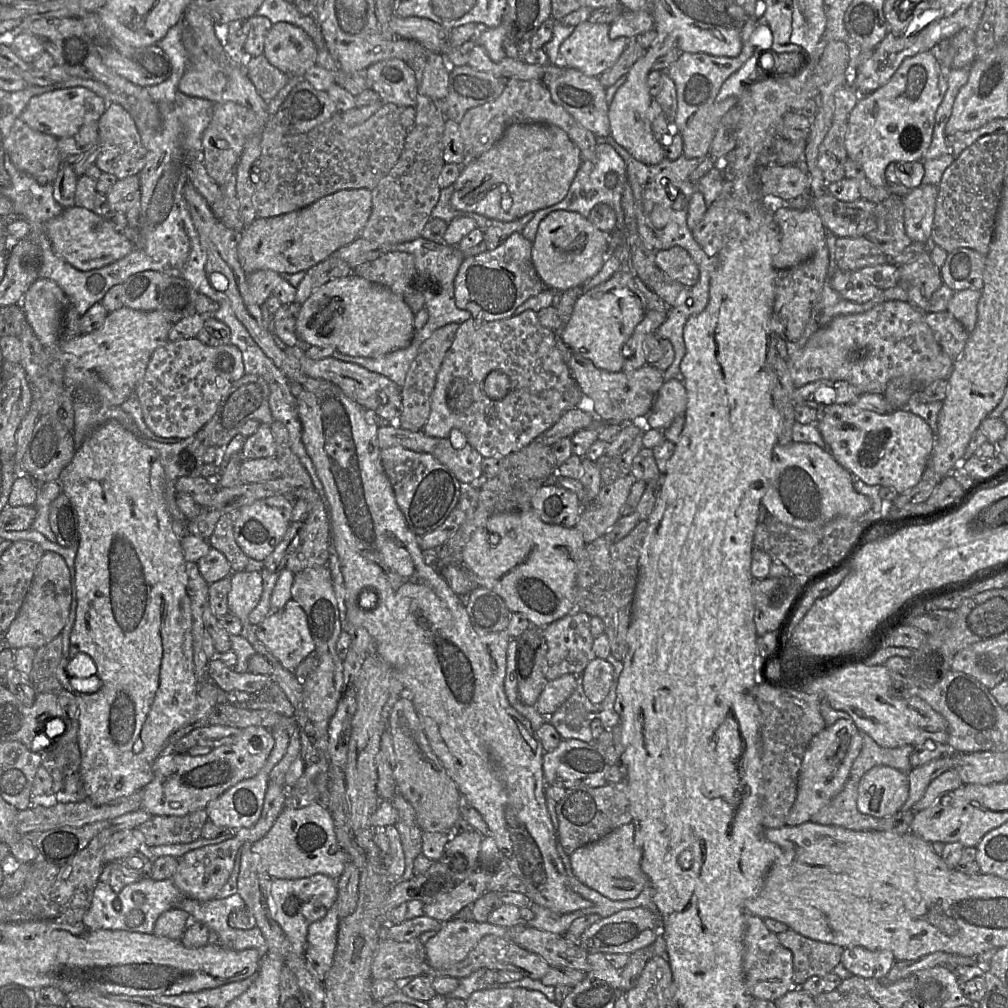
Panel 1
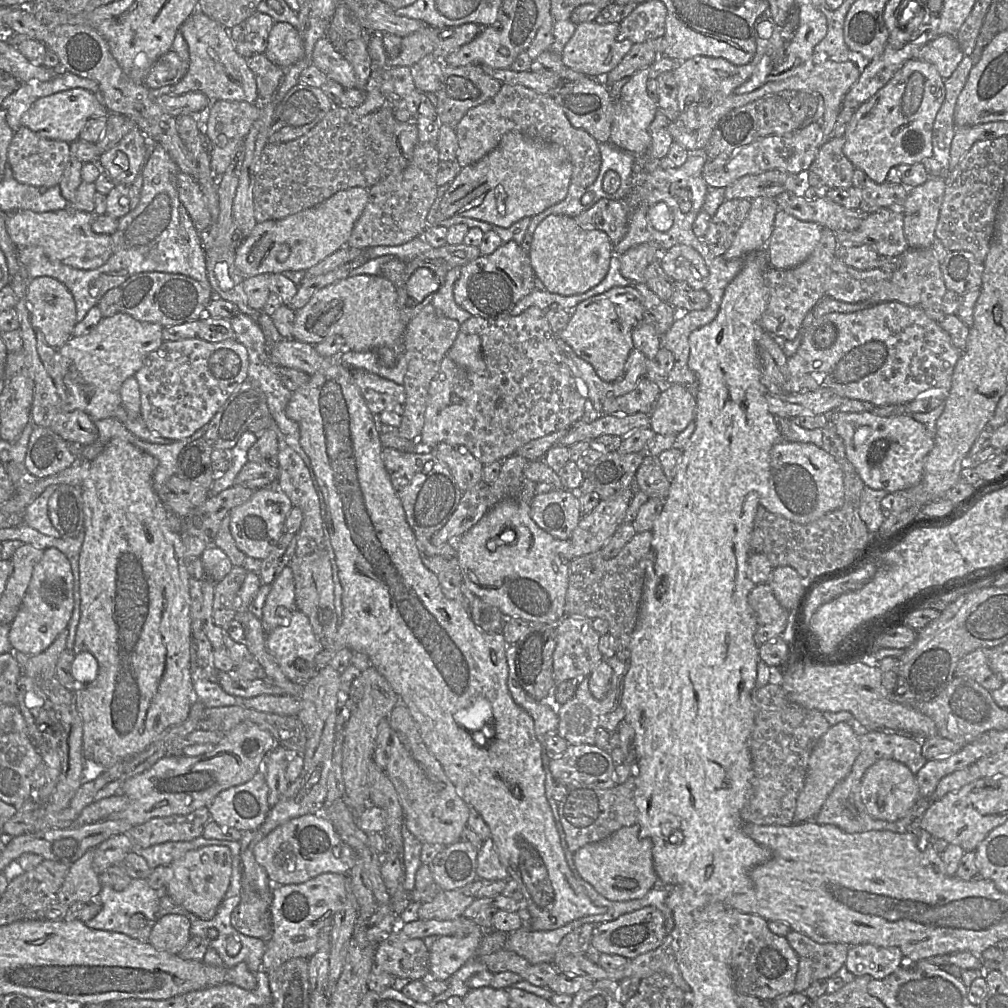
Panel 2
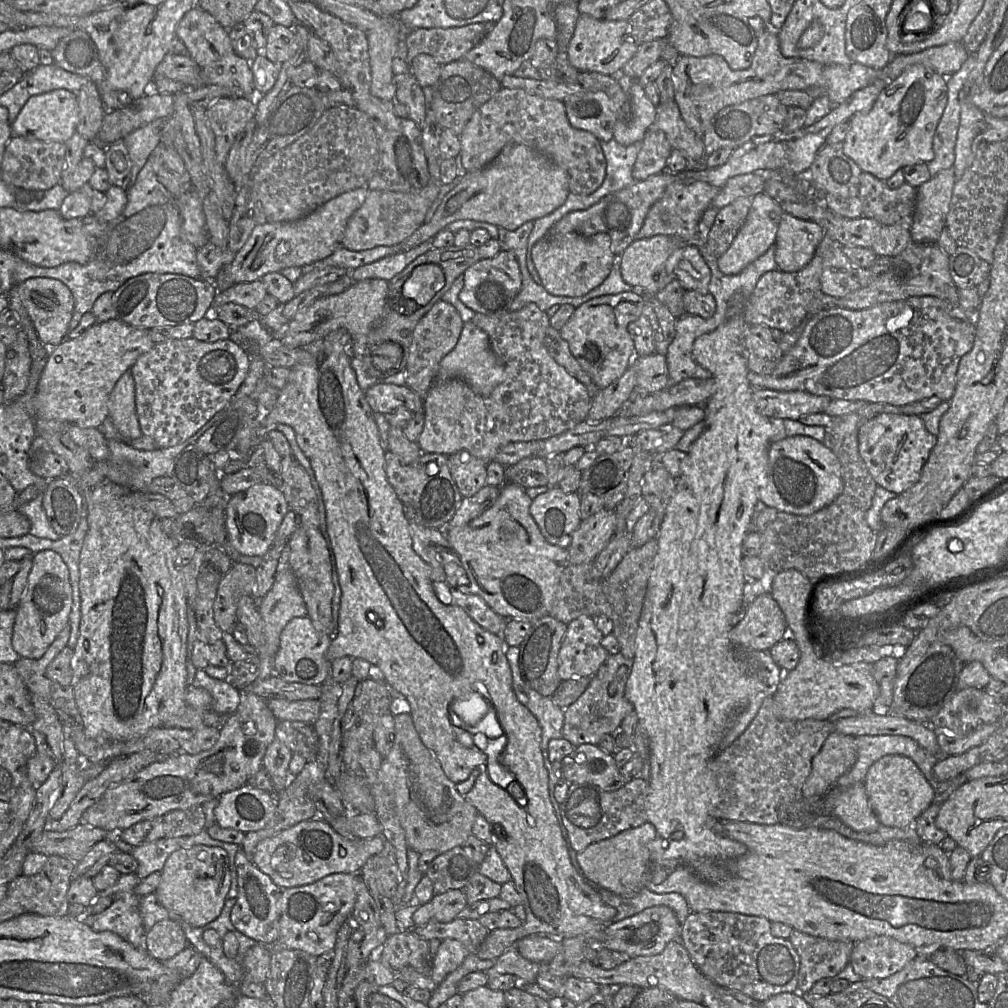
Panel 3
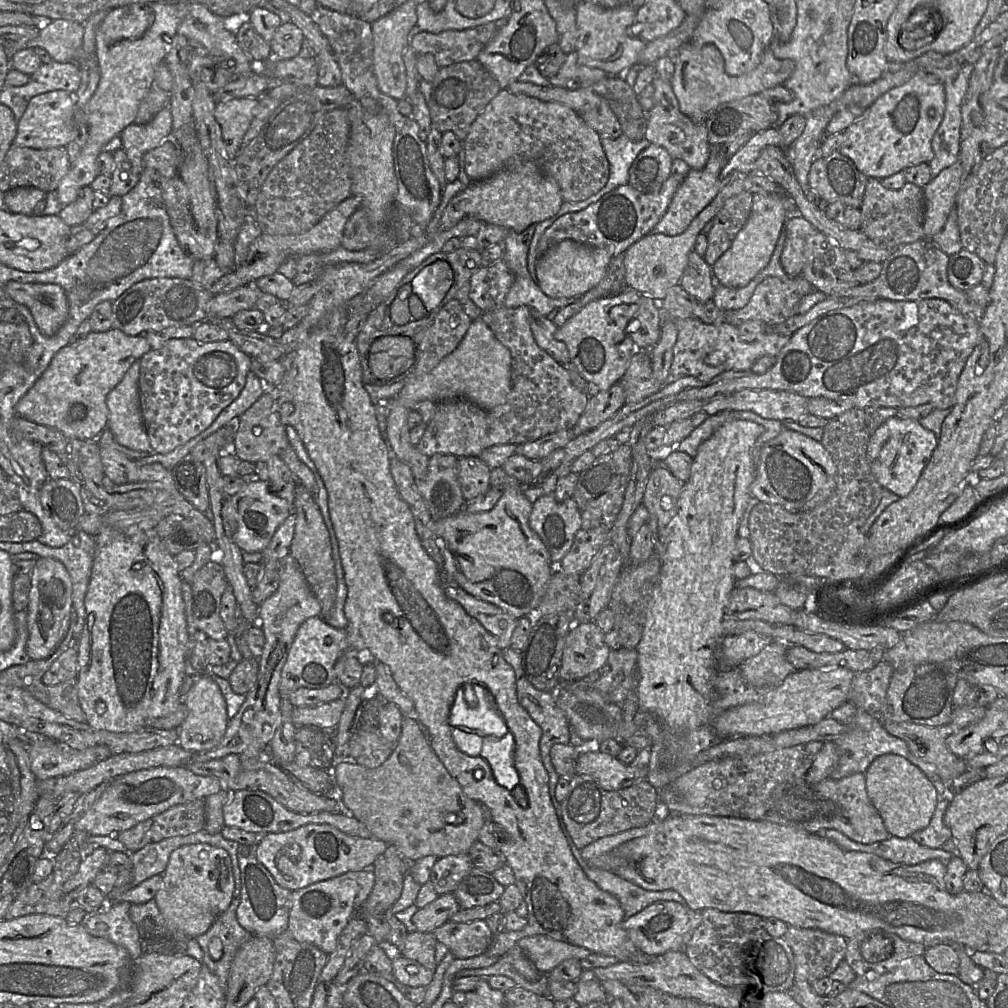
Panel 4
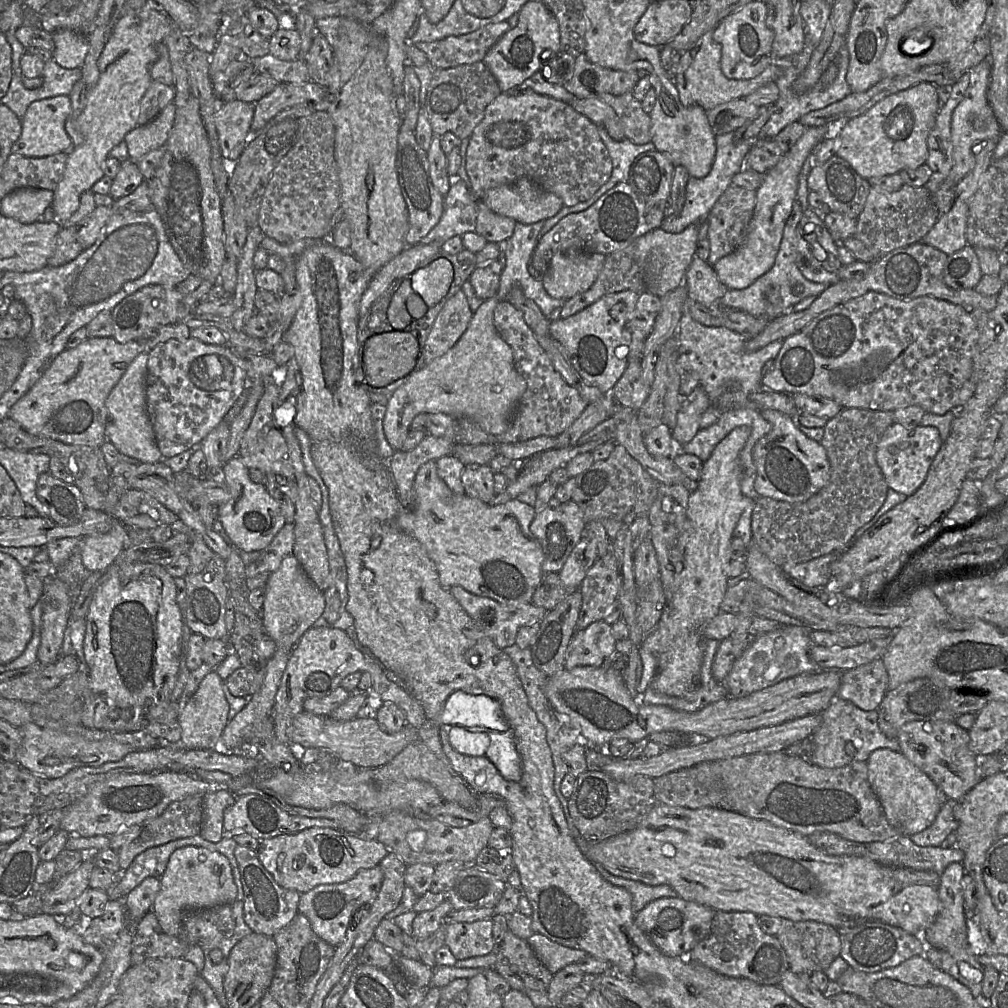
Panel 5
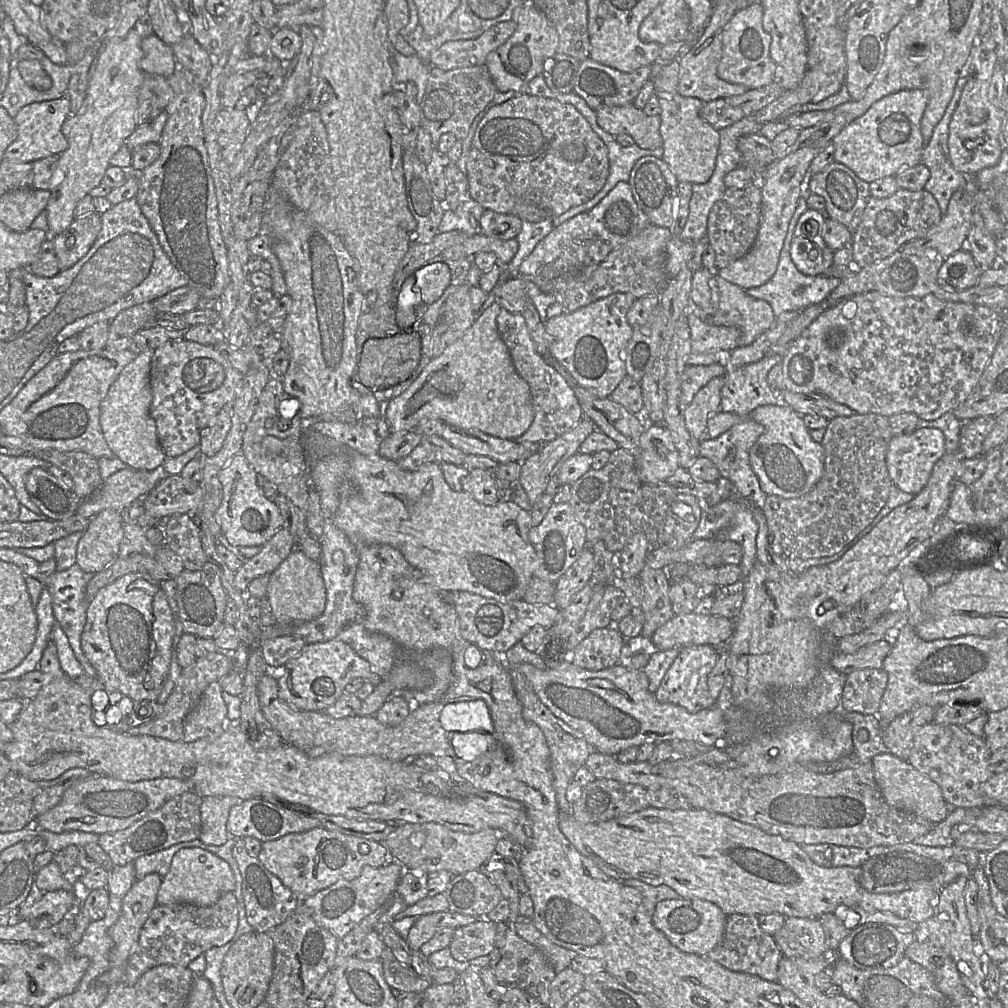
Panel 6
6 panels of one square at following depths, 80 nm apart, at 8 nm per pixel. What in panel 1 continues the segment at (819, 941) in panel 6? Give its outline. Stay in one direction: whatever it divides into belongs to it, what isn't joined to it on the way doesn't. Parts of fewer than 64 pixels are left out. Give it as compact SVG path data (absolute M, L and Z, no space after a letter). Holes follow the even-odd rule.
M790 929L777 935L793 954L794 987L801 987L813 976L825 977L841 963L841 946L812 940Z

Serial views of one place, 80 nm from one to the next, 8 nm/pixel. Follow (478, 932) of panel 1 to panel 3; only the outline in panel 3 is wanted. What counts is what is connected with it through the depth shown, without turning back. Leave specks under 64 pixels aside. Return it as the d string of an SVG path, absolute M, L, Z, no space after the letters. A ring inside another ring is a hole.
M454 939L441 940L434 958L432 958L432 980L439 985L445 977L456 970L469 955L468 949Z

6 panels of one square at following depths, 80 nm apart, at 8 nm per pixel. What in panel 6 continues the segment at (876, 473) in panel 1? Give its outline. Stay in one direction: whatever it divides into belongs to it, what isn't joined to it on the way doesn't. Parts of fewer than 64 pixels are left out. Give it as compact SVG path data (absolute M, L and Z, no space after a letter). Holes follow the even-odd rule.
M920 428L911 434L894 435L886 454L889 477L901 491L917 495L927 485L936 462L946 453L945 437L937 428Z

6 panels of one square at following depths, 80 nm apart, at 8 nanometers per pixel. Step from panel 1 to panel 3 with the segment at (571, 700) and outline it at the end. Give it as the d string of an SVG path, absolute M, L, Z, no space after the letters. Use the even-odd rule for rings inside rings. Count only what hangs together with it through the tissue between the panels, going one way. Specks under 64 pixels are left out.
M620 652L615 655L609 655L605 664L591 678L591 682L584 693L574 703L564 709L563 737L574 747L582 744L598 745L605 734L619 732L623 719L633 711L633 705L625 698L628 672L620 678L617 693L614 696L608 693L608 687L615 680L621 666L626 666L630 674L633 659L624 657Z

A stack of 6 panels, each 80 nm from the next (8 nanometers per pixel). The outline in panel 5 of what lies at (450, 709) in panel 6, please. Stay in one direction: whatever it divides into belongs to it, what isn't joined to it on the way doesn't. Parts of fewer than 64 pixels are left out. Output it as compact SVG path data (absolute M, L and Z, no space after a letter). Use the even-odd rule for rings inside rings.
M455 691L446 700L439 716L441 726L483 727L491 731L507 730L501 708L495 699Z

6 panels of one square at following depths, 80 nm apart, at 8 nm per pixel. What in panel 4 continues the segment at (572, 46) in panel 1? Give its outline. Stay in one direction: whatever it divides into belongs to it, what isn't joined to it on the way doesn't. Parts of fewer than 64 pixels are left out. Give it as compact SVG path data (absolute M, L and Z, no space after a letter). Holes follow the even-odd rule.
M586 1L579 3L577 5L578 38L576 42L578 61L614 76L620 76L637 65L639 55L646 47L646 42L631 35L636 15L637 10L630 3L611 9Z

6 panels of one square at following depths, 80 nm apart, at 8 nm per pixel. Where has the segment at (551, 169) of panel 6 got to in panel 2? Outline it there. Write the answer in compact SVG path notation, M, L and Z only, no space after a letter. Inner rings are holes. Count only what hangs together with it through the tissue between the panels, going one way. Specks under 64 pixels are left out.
M502 84L500 91L493 98L471 108L460 120L455 131L459 144L456 161L461 168L483 158L499 144L504 134L515 131L564 147L573 167L571 182L586 188L591 186L599 175L599 142L587 131L575 128L554 97L522 85Z

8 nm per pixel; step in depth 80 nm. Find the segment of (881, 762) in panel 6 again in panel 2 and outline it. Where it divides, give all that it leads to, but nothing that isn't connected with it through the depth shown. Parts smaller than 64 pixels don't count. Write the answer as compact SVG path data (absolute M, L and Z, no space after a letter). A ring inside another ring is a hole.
M881 759L864 773L859 796L868 816L874 820L896 822L920 799L915 775L904 764L891 759Z

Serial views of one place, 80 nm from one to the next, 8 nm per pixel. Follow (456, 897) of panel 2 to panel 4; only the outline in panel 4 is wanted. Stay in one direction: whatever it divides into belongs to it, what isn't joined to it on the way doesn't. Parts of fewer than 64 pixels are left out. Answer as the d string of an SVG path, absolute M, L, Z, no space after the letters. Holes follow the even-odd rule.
M446 893L423 908L418 908L412 917L416 931L433 933L433 931L449 921L450 917L461 910L454 893Z

